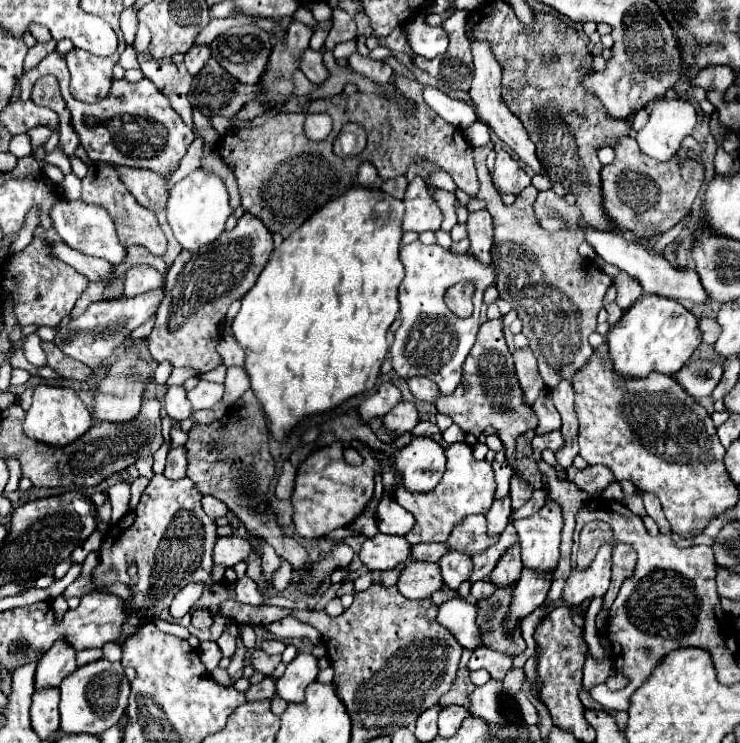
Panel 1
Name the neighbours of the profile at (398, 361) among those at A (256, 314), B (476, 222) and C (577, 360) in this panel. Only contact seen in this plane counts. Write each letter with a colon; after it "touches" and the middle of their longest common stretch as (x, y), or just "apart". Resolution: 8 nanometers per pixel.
A: touches (401, 281)
B: touches (478, 258)
C: touches (495, 273)

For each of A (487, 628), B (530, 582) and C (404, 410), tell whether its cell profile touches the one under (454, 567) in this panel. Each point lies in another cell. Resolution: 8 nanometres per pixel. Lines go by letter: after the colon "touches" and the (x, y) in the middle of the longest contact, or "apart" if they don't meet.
A: apart
B: apart
C: apart

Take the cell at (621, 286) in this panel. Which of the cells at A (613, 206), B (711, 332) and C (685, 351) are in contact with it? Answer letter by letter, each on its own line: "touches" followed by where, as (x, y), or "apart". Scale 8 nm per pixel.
A: apart
B: apart
C: touches (633, 303)

